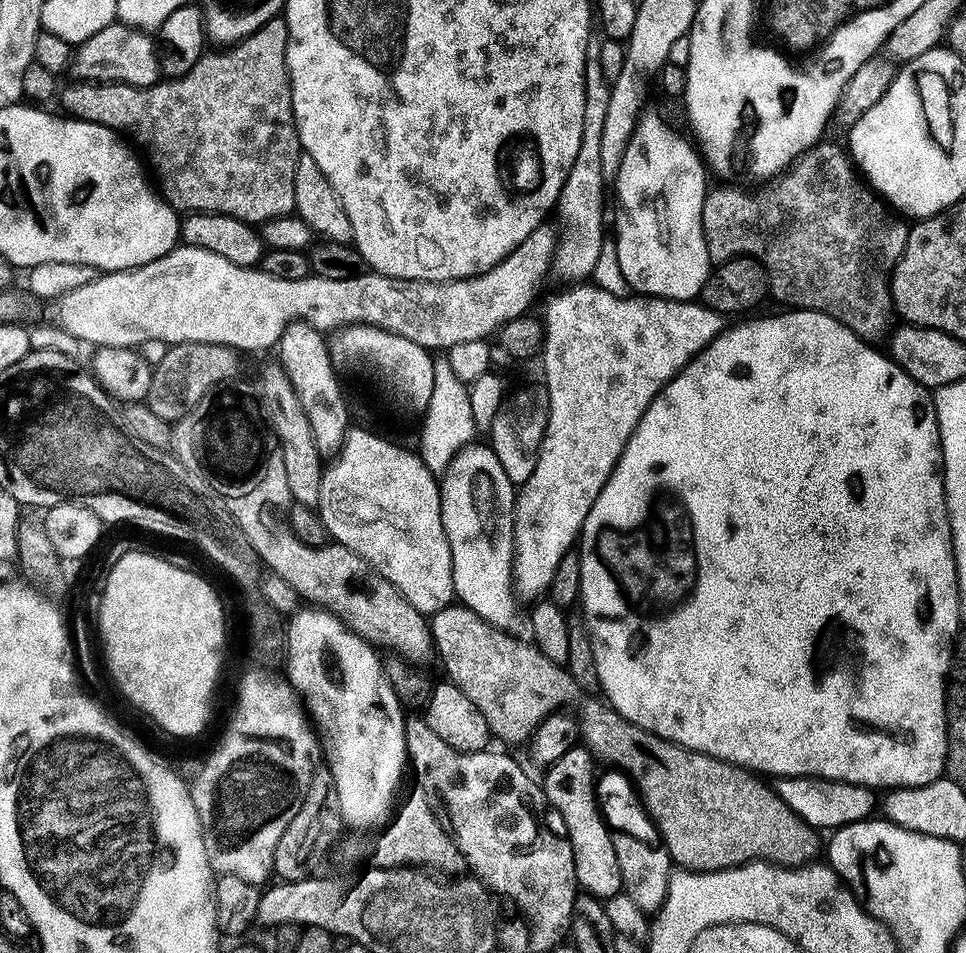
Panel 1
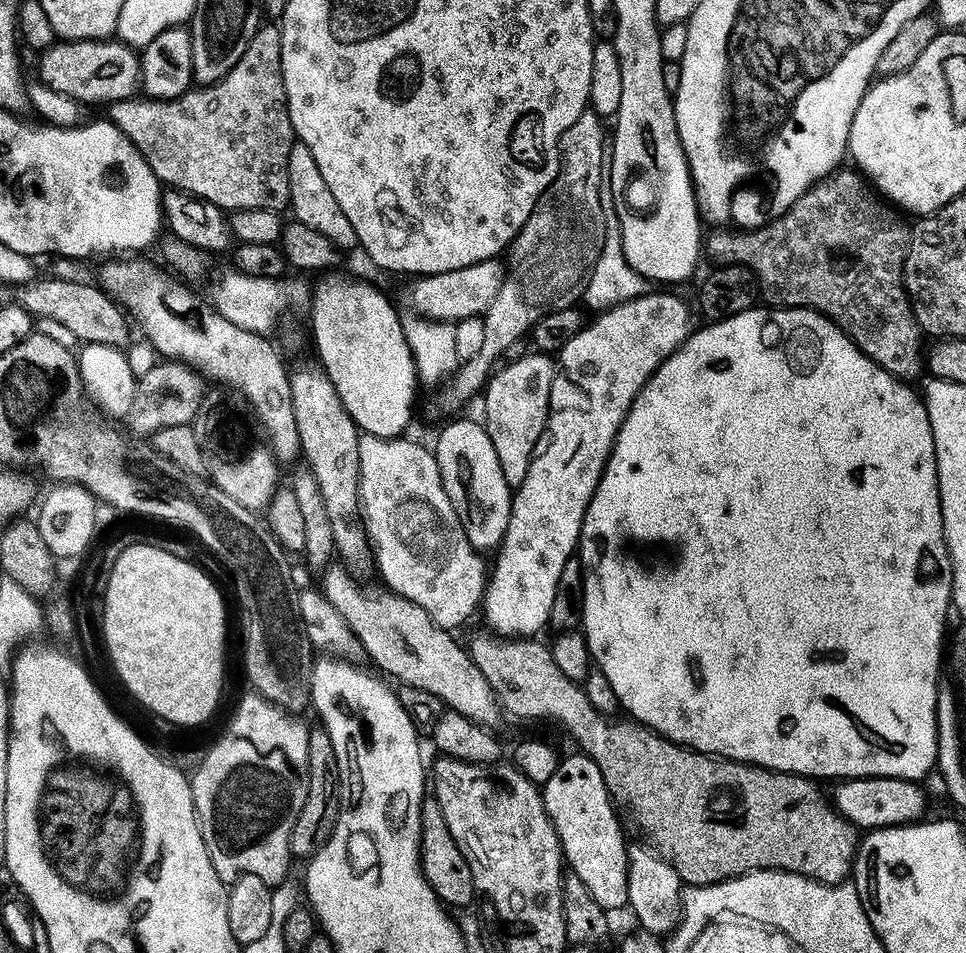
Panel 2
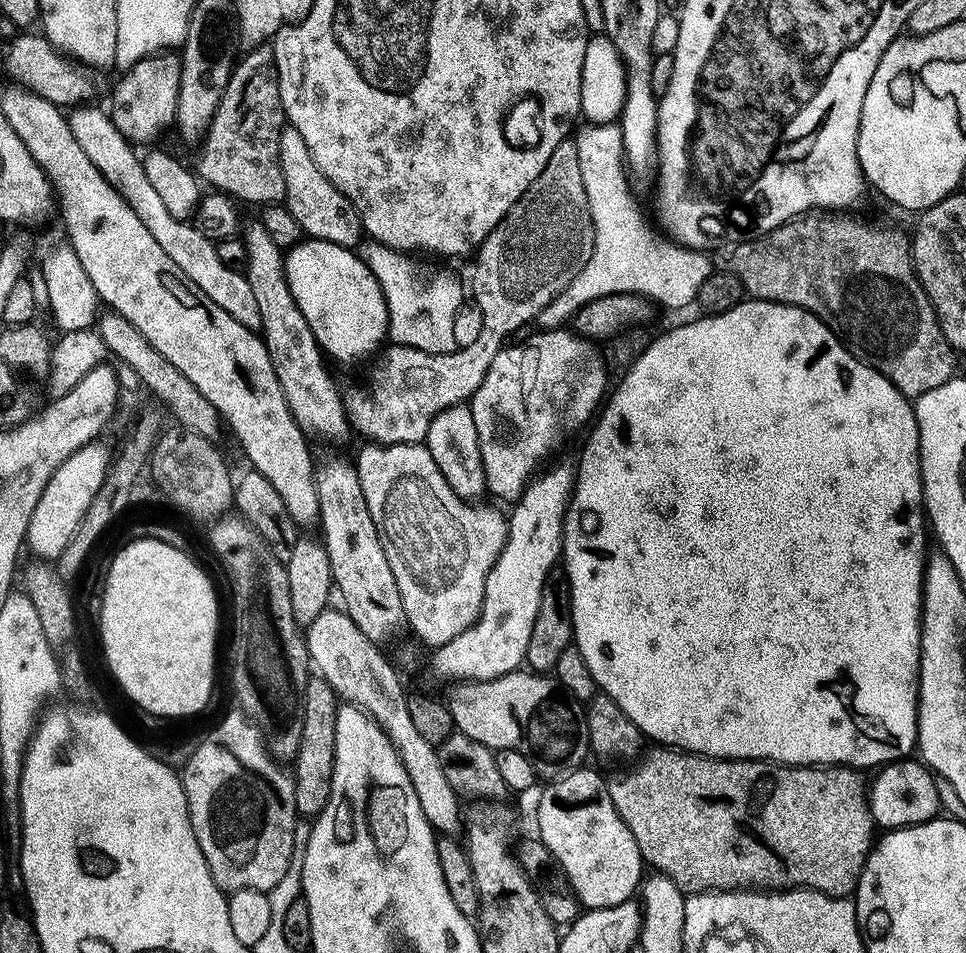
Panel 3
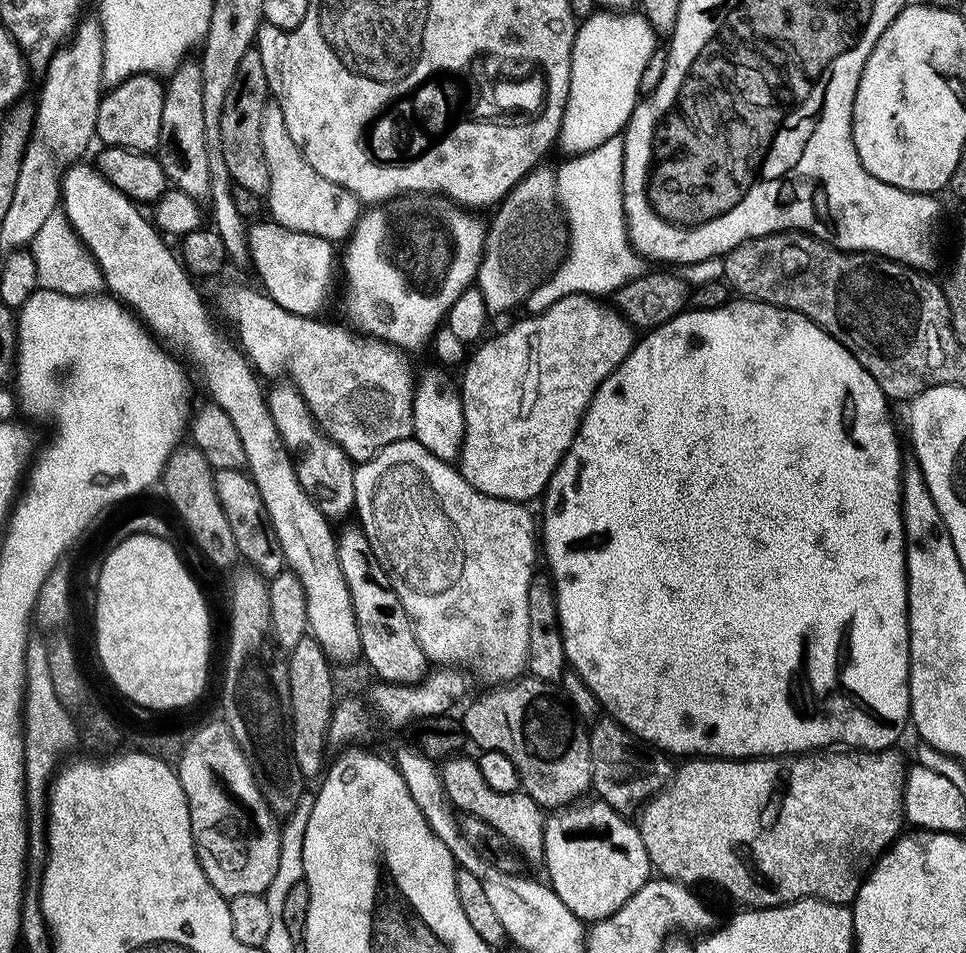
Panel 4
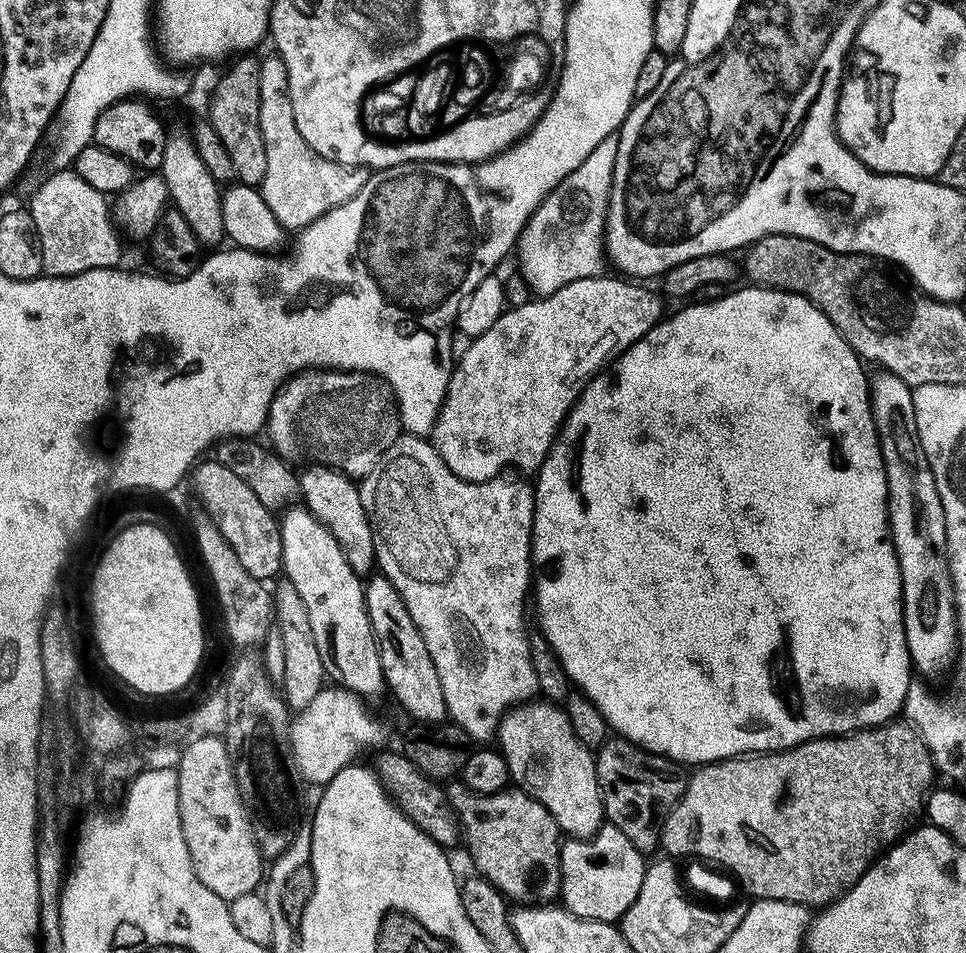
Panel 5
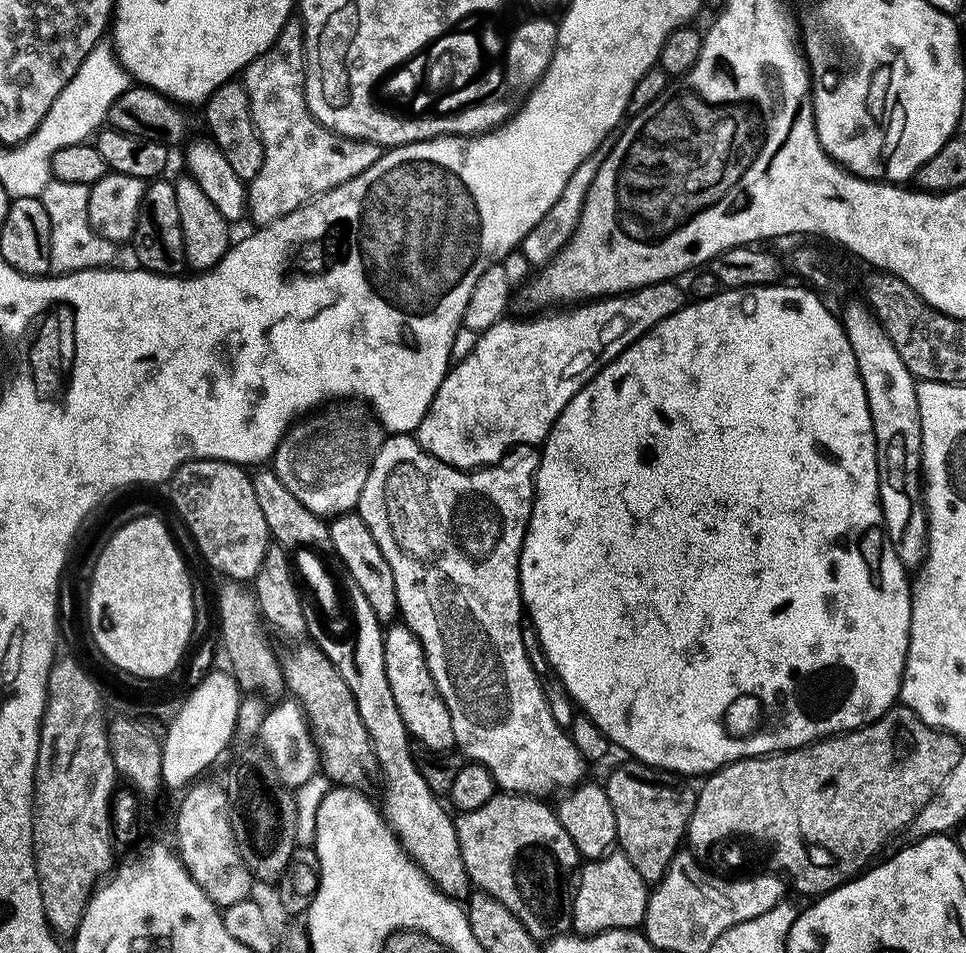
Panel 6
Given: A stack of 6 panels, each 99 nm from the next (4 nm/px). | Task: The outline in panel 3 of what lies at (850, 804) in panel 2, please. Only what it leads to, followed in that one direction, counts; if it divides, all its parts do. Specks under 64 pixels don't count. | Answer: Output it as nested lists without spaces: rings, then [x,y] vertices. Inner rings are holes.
[[[905,758],[894,764],[885,764],[875,773],[876,781],[870,784],[870,807],[873,821],[881,824],[881,829],[908,828],[912,824],[924,824],[928,820],[937,819],[940,808],[940,792],[936,789],[937,777],[919,759]]]

